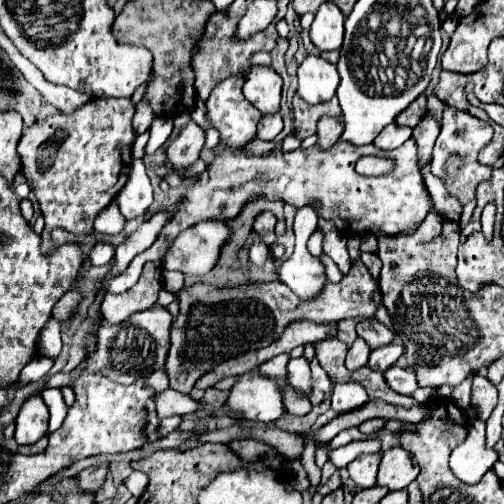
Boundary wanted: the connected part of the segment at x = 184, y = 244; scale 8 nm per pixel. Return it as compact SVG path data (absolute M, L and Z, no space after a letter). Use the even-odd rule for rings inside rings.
M205 220L183 230L169 246L163 262L165 270L203 276L219 260L223 246L231 240L231 228L223 220Z

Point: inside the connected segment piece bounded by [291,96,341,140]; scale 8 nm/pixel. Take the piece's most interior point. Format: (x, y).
(306, 116)

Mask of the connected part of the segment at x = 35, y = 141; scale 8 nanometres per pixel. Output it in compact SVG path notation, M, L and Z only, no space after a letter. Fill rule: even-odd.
M95 98L91 102L87 102L85 106L77 108L75 112L71 114L63 114L63 112L55 112L51 116L47 116L45 120L41 122L35 122L33 126L25 128L23 130L23 138L19 140L19 158L21 158L21 174L25 176L29 188L33 190L35 198L39 200L39 206L41 206L41 212L43 212L43 218L45 218L45 226L49 228L63 228L63 230L69 230L73 234L91 234L93 232L93 222L97 218L97 214L109 206L109 202L113 202L113 198L117 196L117 192L125 186L127 178L129 178L129 170L131 170L131 146L133 146L133 138L135 138L135 130L133 130L133 114L135 114L135 104L129 100L129 98Z

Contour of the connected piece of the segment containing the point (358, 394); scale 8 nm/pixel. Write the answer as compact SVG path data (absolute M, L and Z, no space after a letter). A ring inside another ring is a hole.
M335 384L333 386L333 396L331 396L331 408L337 414L347 414L349 410L357 410L369 402L369 396L361 384Z

